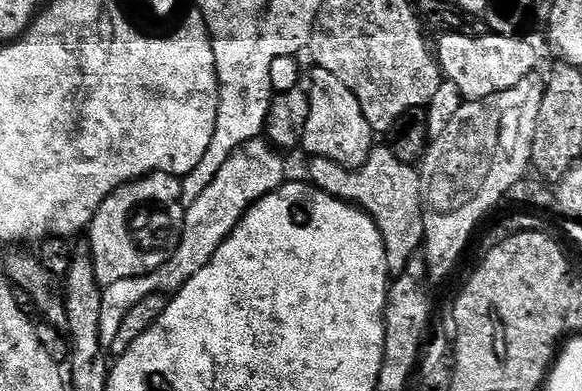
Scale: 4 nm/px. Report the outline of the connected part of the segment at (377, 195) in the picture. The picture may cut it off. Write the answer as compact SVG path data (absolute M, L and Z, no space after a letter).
M375 147L370 151L369 158L357 169L345 169L322 157L309 157L307 163L309 184L364 211L375 223L375 227L379 227L390 274L403 272L425 240L425 210L421 203L418 170L412 165L399 163L389 147Z

